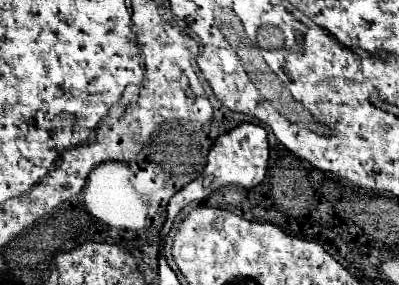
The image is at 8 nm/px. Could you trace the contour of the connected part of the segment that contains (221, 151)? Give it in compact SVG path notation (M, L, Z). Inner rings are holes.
M242 123L238 127L234 127L232 131L220 135L210 153L208 153L208 163L202 171L200 177L196 177L194 181L190 181L186 187L182 187L168 203L168 215L166 215L166 223L160 231L160 237L164 239L172 227L174 217L192 201L200 201L206 199L214 189L224 187L224 185L240 185L240 187L256 187L258 183L262 183L264 175L268 169L268 139L266 139L266 131L260 125L252 125L252 123Z

